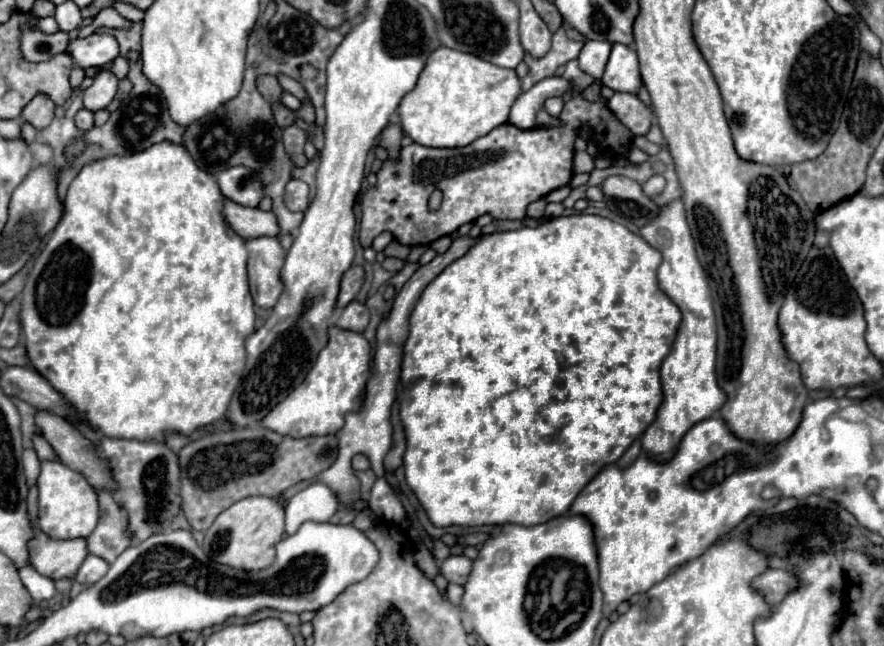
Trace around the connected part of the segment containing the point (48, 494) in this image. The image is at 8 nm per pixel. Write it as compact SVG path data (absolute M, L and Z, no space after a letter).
M41 462L37 486L39 486L39 528L47 536L55 540L67 540L77 536L89 536L95 530L99 518L97 492L79 472L67 468L61 462Z

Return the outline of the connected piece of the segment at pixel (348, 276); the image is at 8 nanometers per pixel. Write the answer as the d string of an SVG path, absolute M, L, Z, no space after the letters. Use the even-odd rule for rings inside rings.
M353 266L345 272L343 280L341 280L341 292L339 292L339 300L337 300L337 308L345 308L355 296L357 292L361 290L363 286L363 280L365 280L365 270L363 266Z

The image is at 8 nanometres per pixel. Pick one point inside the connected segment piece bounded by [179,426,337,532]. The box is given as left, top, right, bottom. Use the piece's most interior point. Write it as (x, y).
(217, 470)

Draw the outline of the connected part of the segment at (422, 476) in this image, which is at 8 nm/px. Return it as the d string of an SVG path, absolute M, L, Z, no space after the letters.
M573 214L573 216L549 218L543 224L539 224L537 228L527 228L525 226L525 228L511 230L511 232L487 234L463 258L459 258L453 264L449 264L421 292L421 296L419 296L411 316L409 316L409 336L405 340L405 344L403 344L403 360L401 360L401 384L403 384L401 422L403 422L403 428L405 428L405 436L407 436L407 450L405 450L403 456L403 469L409 488L415 492L415 496L419 498L421 506L425 508L429 520L435 526L439 526L439 528L445 528L445 526L495 526L495 524L509 524L509 522L511 524L521 524L521 526L537 526L537 524L543 524L543 522L547 522L551 518L563 516L571 508L571 504L577 498L577 494L603 470L601 466L617 462L623 456L623 452L633 444L633 440L637 440L637 436L647 430L647 426L655 420L657 410L659 410L659 406L663 402L663 390L661 390L661 380L659 380L661 362L669 354L671 344L675 342L675 336L677 336L677 328L681 324L681 310L671 302L671 298L657 284L657 268L659 268L659 264L661 264L661 254L653 246L649 246L641 236L633 234L631 230L627 230L623 224L613 222L609 218L603 218L603 216Z

